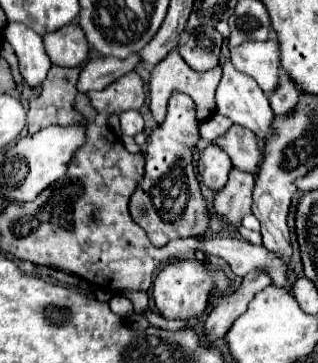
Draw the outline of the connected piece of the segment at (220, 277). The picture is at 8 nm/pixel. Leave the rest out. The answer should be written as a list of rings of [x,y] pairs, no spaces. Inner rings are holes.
[[[174,259],[158,273],[152,289],[156,309],[164,319],[190,319],[208,307],[212,295],[228,295],[234,291],[232,279],[224,271],[210,271],[196,259]]]

